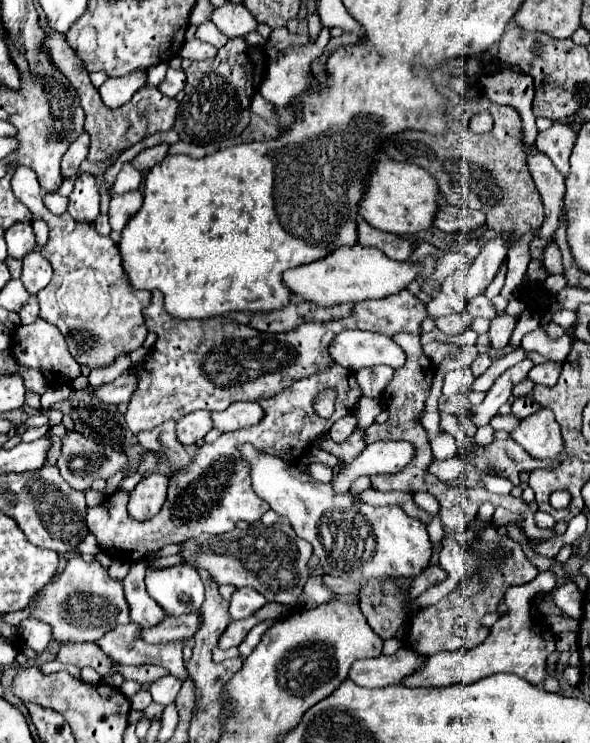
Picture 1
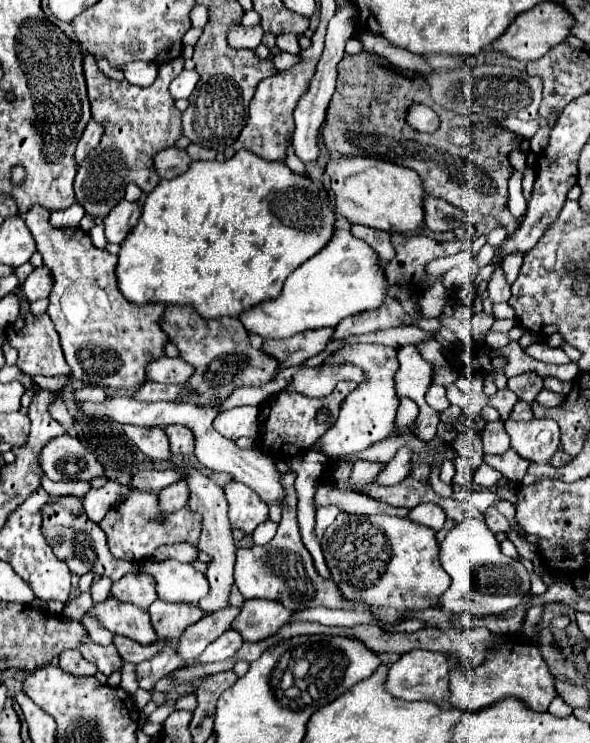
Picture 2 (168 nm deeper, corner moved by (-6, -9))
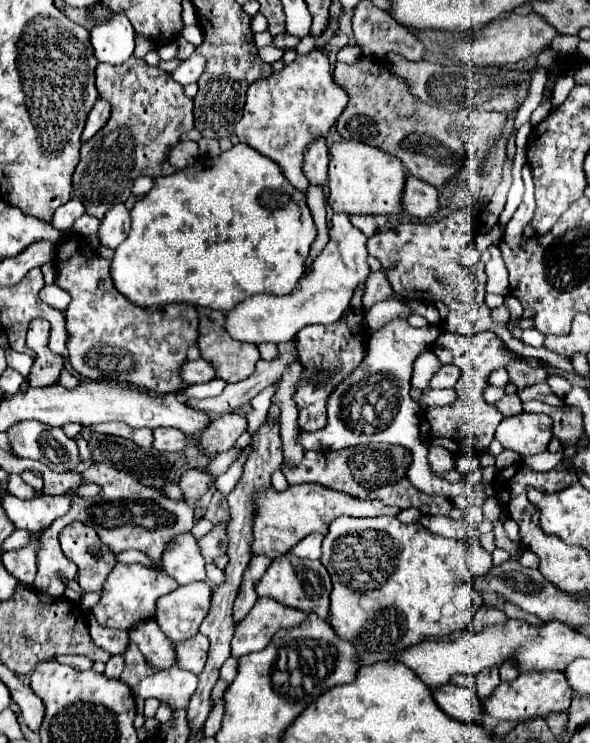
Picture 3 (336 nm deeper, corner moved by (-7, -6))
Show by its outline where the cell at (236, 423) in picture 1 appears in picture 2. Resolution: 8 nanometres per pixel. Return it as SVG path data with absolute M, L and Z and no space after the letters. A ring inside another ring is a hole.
M239 406L229 411L221 411L215 421L213 427L227 439L239 439L239 437L257 437L257 407Z

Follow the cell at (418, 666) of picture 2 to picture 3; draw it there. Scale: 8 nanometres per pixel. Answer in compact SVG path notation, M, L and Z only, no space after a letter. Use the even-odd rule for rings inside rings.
M448 684L440 690L434 690L434 700L450 718L458 722L470 722L470 724L484 722L480 700L476 696L476 690L472 688L458 688L454 684Z

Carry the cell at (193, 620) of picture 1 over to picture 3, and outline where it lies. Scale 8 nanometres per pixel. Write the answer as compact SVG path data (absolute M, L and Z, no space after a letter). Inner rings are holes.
M88 614L88 632L92 642L110 652L110 654L124 654L126 646L128 646L128 636L122 630L106 630L104 626L98 626L94 614Z

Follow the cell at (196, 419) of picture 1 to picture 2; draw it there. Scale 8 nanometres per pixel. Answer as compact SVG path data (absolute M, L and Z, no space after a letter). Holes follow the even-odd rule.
M169 425L169 427L165 427L165 433L169 437L173 455L183 455L183 457L193 455L195 435L191 433L189 427L185 427L185 425Z

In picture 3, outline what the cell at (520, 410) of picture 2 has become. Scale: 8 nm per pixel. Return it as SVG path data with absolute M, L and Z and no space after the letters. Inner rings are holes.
M506 394L506 396L502 396L502 398L494 404L494 408L496 408L498 412L502 412L504 416L514 416L514 414L520 414L520 412L522 412L522 402L520 402L518 394Z

